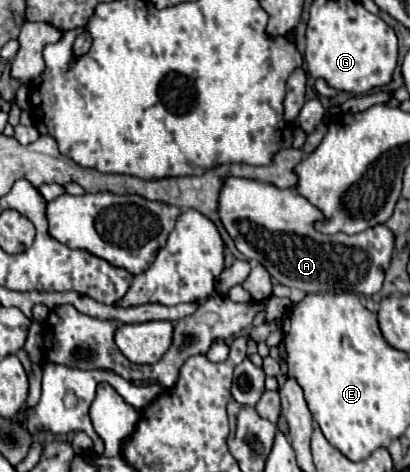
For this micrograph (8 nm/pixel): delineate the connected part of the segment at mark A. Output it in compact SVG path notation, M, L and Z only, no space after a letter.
M228 177L220 189L218 195L218 217L228 231L228 235L234 239L236 249L248 257L258 261L266 267L266 271L282 285L290 289L300 289L304 293L364 293L374 295L380 291L384 273L392 259L394 249L394 235L386 225L376 225L372 229L366 229L356 235L324 235L312 229L312 223L322 217L322 213L308 203L304 197L300 197L294 189L280 189L272 183L262 183L256 179L244 179L244 177Z

